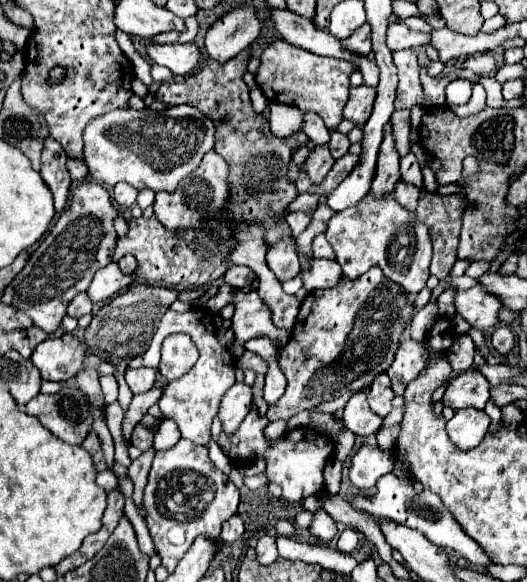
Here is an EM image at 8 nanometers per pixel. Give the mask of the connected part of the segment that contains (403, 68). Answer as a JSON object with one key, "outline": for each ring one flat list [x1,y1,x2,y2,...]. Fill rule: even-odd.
{"outline":[[401,50,392,54,399,69,399,87,395,109,411,109,413,105,423,103,423,87,419,81,419,63,417,55,411,50]]}

